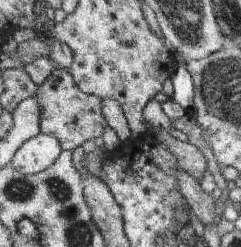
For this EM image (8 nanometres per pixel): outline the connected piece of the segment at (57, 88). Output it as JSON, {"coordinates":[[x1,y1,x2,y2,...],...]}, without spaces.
{"coordinates":[[57,67,39,87,37,96,42,108,40,132,57,137,63,151,72,151,86,140,102,136,108,122,101,113,101,99,84,93,75,84,70,69]]}

